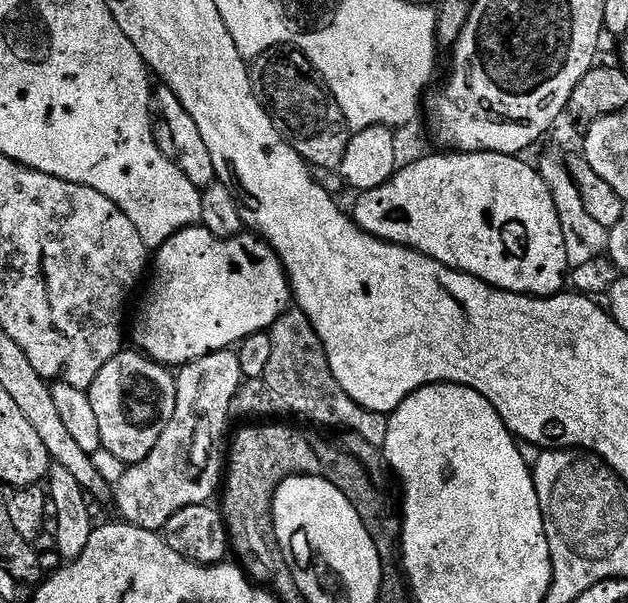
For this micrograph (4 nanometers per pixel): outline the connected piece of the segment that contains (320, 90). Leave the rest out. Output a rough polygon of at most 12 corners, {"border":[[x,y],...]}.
{"border":[[299,49],[253,58],[254,91],[307,165],[341,170],[352,130]]}

